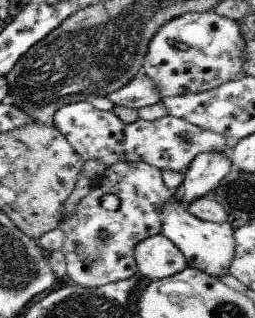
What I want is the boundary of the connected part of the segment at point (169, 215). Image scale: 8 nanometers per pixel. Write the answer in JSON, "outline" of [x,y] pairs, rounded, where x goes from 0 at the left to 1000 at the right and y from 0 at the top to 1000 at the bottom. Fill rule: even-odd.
{"outline":[[[667,626],[659,638],[643,638],[627,664],[635,664],[631,736],[659,745],[706,783],[741,840],[847,874],[894,862],[902,827],[918,814],[918,783],[925,783],[918,726],[894,698],[835,701],[776,689],[745,673],[729,638],[706,638],[690,626]]]}

